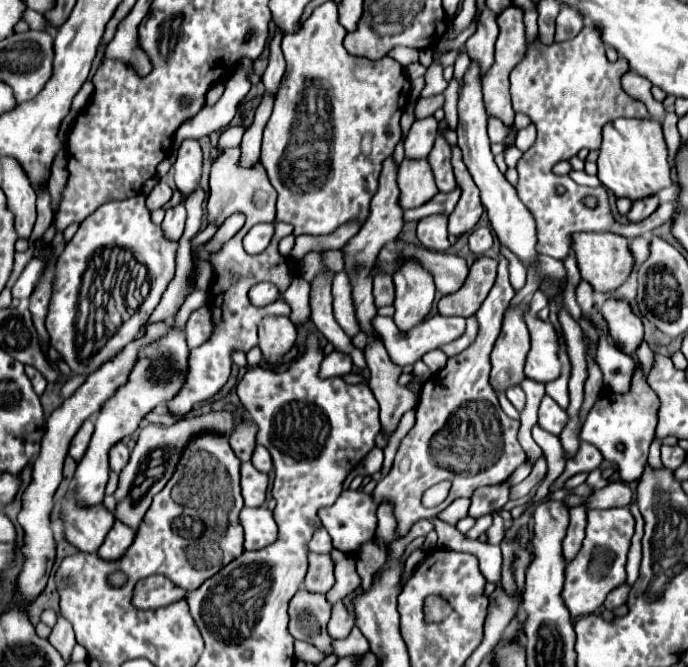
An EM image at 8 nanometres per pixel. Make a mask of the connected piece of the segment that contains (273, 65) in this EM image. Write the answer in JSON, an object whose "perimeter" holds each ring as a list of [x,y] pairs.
{"perimeter":[[[275,28],[275,36],[271,40],[271,56],[269,56],[269,66],[263,74],[263,84],[265,84],[265,90],[273,96],[277,96],[279,92],[279,86],[281,86],[281,78],[285,74],[285,60],[283,60],[283,54],[281,54],[281,38],[283,34],[279,34],[279,30]]]}

